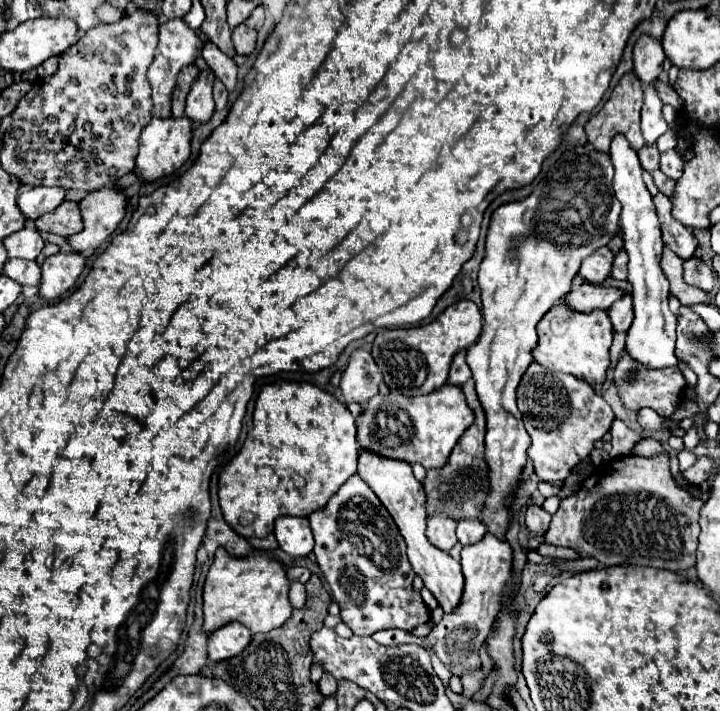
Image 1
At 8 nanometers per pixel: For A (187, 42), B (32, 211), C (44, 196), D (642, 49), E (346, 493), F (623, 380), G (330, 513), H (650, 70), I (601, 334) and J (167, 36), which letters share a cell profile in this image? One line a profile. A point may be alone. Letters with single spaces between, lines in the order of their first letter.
A J
B C
D H
E G
F
I

